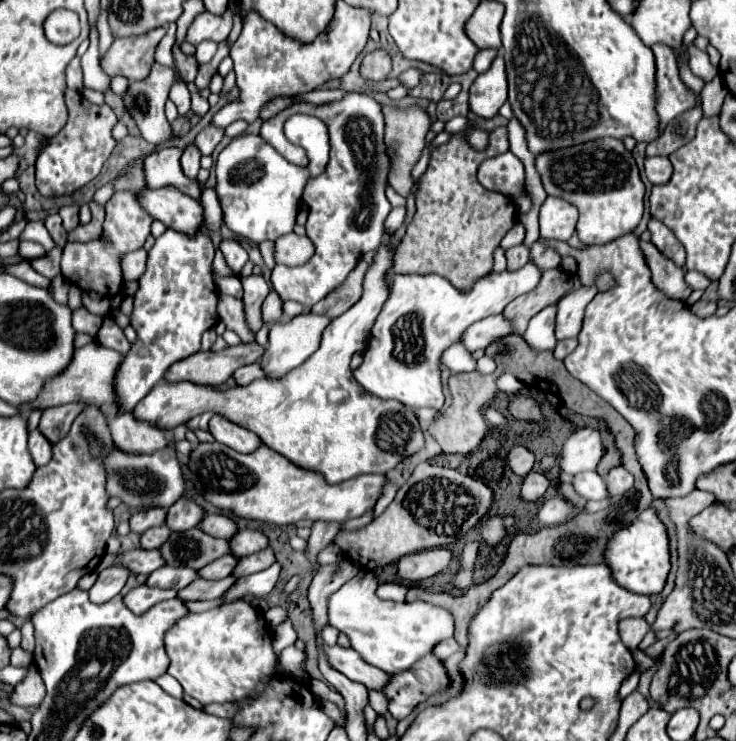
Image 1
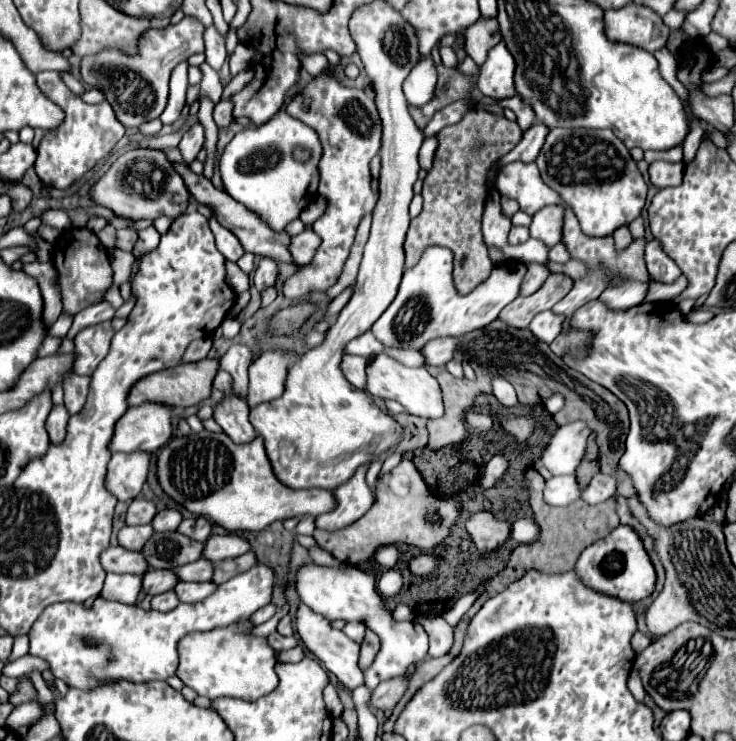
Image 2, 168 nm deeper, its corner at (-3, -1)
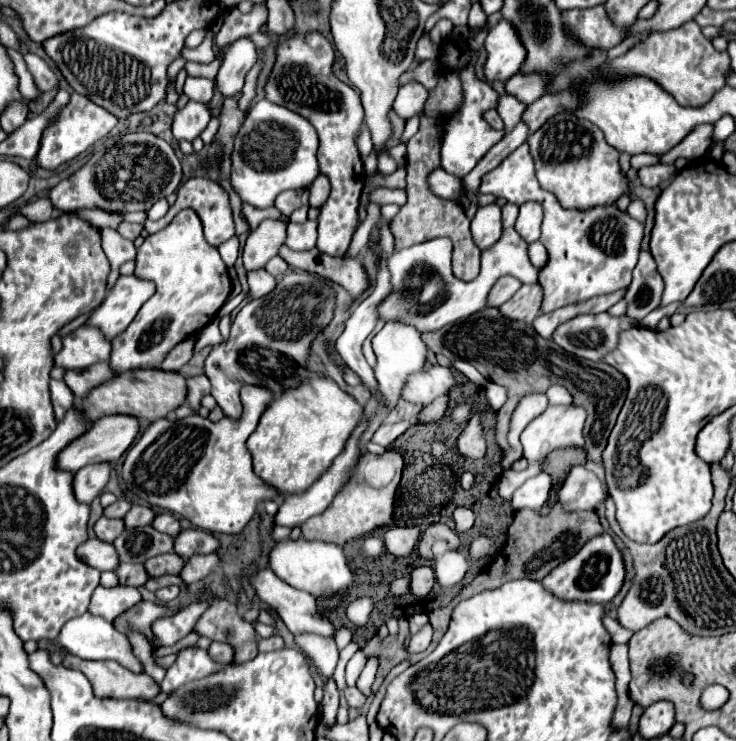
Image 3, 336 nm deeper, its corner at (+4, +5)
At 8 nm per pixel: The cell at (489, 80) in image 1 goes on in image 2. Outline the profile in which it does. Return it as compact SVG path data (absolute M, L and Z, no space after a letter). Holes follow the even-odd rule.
M501 40L497 46L489 50L489 56L479 70L477 88L481 90L483 96L509 98L511 94L517 94L513 74L515 74L515 58Z

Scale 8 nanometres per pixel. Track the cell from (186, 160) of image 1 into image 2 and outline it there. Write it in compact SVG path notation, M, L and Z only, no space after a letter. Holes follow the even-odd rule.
M197 122L197 124L193 124L193 126L183 134L183 140L179 142L179 150L181 150L181 154L183 154L183 158L185 158L187 164L197 158L199 150L203 148L203 142L205 142L205 130L203 130L203 126Z

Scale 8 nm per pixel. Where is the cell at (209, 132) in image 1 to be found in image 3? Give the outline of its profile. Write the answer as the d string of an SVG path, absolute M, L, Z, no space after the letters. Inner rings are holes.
M248 38L236 40L224 54L222 68L216 76L216 88L224 98L240 94L244 86L244 76L256 62L256 46Z

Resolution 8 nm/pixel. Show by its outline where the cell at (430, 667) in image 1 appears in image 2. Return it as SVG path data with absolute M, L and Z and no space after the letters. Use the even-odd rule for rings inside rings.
M389 678L385 682L379 682L379 686L371 692L371 706L385 712L393 710L393 706L399 702L407 688L407 678Z

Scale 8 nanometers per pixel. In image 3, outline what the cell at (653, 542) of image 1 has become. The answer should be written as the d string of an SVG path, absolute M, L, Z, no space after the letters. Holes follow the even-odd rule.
M600 534L588 540L572 558L568 558L564 564L556 566L544 580L542 584L556 594L562 600L590 600L590 602L600 602L606 604L610 602L622 588L626 578L626 566L622 552L614 544L610 534Z

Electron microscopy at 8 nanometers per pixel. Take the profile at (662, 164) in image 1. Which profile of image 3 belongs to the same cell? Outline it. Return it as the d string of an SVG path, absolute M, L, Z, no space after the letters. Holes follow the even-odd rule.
M654 164L654 166L644 166L638 170L638 176L644 186L658 186L664 180L670 180L676 174L674 164Z

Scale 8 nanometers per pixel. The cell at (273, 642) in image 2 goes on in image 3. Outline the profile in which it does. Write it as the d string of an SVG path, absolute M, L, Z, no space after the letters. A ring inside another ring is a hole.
M212 642L208 652L212 654L212 658L218 658L218 662L230 662L234 658L234 648L232 644L220 644L220 642Z

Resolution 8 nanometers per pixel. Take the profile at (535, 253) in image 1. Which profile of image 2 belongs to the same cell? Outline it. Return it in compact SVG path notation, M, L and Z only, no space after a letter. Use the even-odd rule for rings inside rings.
M527 264L527 274L521 282L519 296L529 296L529 294L537 292L547 276L549 276L549 270L543 264Z

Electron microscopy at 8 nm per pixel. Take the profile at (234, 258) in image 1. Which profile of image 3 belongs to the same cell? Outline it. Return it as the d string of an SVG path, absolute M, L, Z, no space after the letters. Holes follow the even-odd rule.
M190 178L186 182L182 182L182 186L178 188L178 198L176 202L170 206L168 214L158 220L158 222L150 222L148 218L144 220L144 230L148 232L158 232L162 230L180 210L184 208L192 208L196 210L196 214L200 216L202 220L202 226L204 226L204 236L206 236L206 242L212 244L214 248L218 248L222 242L226 242L228 238L234 236L234 220L232 220L232 210L230 210L230 202L228 202L228 194L222 190L220 184L212 182L212 180L206 180L206 178Z

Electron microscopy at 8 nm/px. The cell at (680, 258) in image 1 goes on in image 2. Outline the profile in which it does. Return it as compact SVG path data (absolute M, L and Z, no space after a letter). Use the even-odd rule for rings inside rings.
M655 240L647 242L647 246L645 246L645 260L647 260L649 278L653 282L671 284L671 282L675 282L681 276L679 266L675 266L675 262L671 262L671 258L667 258L663 254L663 248Z

